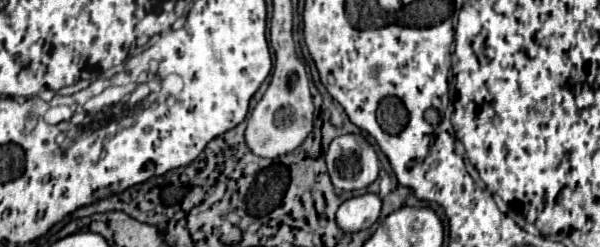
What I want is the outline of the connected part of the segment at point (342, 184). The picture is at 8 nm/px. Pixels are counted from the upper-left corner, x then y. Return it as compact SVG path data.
M344 134L330 142L326 166L334 188L360 190L378 178L378 156L362 134Z

